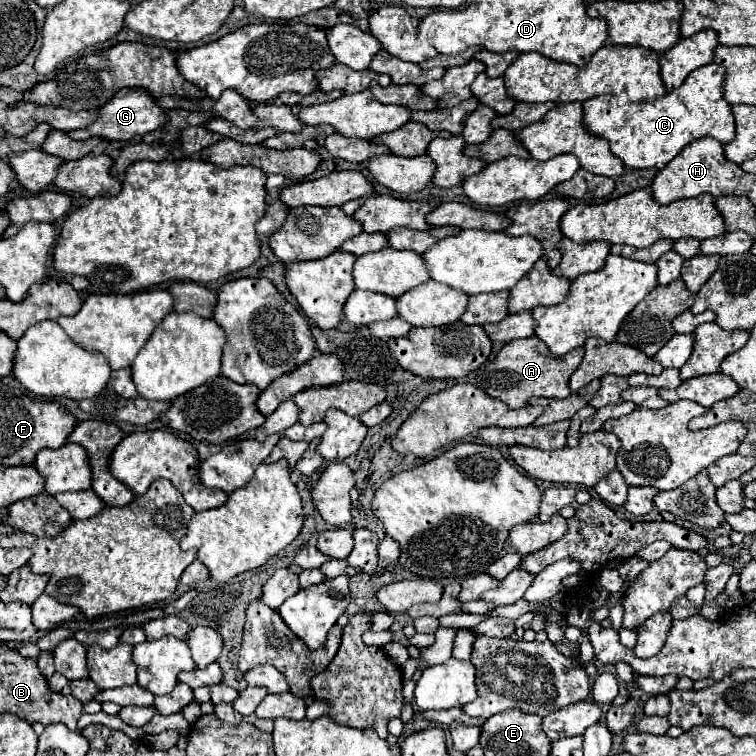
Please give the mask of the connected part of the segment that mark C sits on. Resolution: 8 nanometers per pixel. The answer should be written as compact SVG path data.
M711 63L691 71L679 89L669 91L657 101L645 99L619 105L615 95L595 95L583 103L583 123L591 133L607 137L611 153L627 167L663 167L679 155L687 143L699 137L715 137L723 145L735 139L733 111L723 97L723 79L723 67Z

